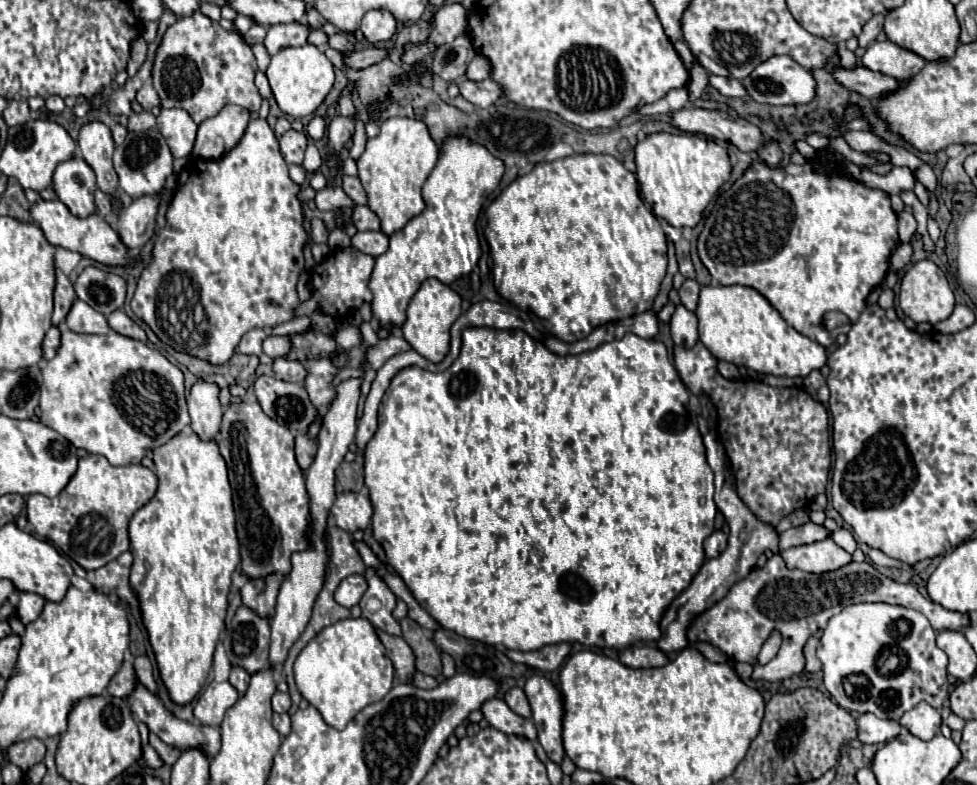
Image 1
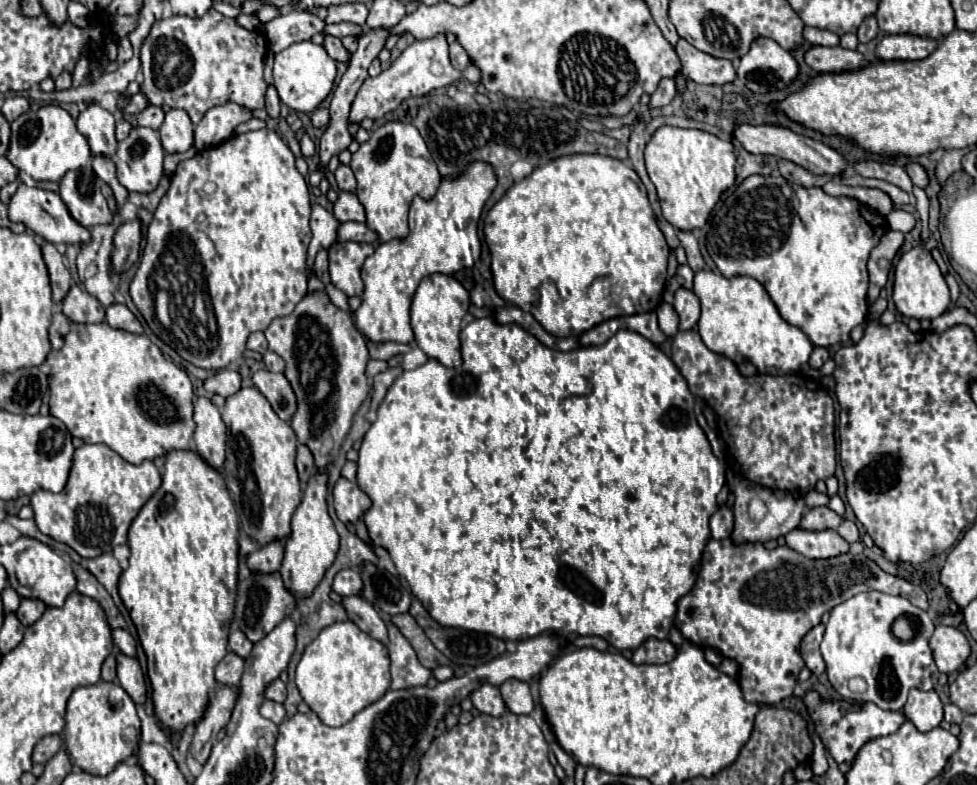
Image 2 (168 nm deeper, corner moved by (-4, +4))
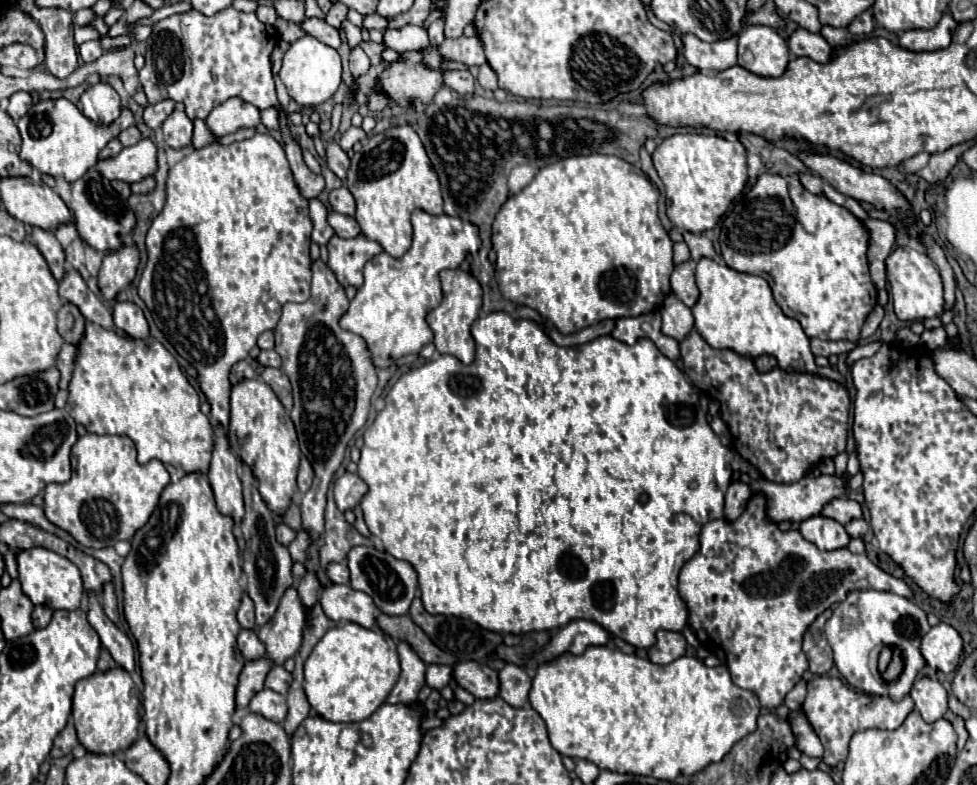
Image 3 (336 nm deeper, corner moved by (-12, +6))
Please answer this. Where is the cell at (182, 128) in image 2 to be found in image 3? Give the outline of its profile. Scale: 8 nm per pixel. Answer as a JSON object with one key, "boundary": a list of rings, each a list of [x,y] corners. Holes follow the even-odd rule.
{"boundary":[[[172,111],[166,121],[162,123],[162,133],[166,145],[172,149],[182,149],[192,143],[192,121],[186,117],[184,111]]]}

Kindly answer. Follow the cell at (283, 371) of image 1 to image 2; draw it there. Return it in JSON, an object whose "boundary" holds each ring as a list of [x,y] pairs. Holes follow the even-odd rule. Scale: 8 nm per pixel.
{"boundary":[[[266,351],[266,355],[264,355],[264,363],[266,363],[266,367],[268,367],[270,371],[274,371],[274,373],[284,373],[284,369],[286,369],[284,359],[282,359],[280,355],[272,353],[272,351]]]}

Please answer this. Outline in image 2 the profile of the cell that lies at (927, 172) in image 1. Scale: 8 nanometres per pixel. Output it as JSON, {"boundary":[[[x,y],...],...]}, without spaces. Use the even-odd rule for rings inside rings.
{"boundary":[[[908,163],[906,165],[906,173],[910,175],[914,185],[918,185],[918,187],[926,187],[928,185],[928,173],[920,163]]]}

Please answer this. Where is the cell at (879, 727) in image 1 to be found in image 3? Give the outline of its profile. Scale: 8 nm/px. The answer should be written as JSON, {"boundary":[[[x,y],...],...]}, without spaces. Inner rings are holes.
{"boundary":[[[820,677],[808,681],[808,695],[802,703],[802,711],[816,735],[824,745],[824,763],[834,767],[848,757],[848,743],[856,731],[864,729],[896,729],[902,725],[906,715],[914,709],[914,701],[906,695],[902,701],[892,701],[890,697],[878,697],[868,693],[858,693],[848,689],[838,677]]]}

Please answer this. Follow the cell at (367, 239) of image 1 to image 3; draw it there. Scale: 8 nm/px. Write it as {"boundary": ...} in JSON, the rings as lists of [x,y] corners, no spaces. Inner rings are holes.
{"boundary":[[[330,211],[328,213],[328,225],[334,229],[334,233],[342,239],[350,239],[350,237],[356,237],[360,235],[360,229],[358,229],[358,223],[354,221],[354,217],[348,217],[348,215],[340,215],[340,213],[334,213]]]}

